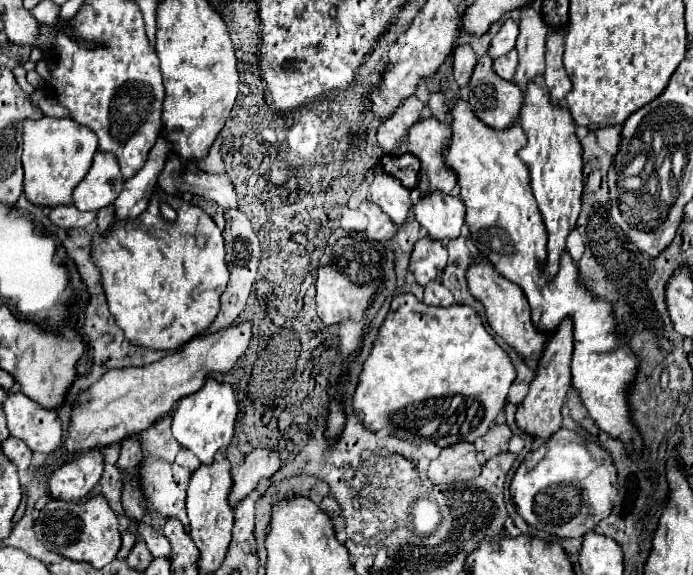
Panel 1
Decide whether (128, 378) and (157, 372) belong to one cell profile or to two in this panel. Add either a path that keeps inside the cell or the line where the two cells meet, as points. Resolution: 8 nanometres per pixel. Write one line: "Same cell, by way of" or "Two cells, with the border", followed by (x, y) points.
Same cell, by way of (143, 387)

